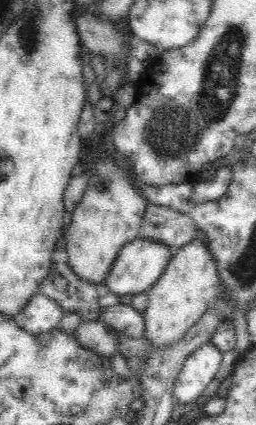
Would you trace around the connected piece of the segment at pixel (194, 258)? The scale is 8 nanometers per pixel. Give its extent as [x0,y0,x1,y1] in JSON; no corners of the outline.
[142,240,221,348]

